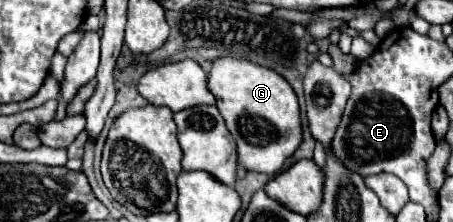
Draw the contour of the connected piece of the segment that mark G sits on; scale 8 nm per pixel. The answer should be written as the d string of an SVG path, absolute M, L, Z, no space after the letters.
M232 57L212 63L208 83L216 95L216 107L238 145L238 163L248 171L276 175L302 145L300 107L290 83L272 69Z

